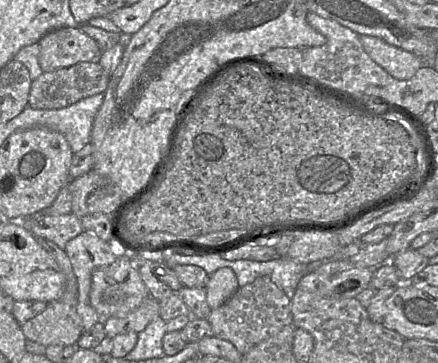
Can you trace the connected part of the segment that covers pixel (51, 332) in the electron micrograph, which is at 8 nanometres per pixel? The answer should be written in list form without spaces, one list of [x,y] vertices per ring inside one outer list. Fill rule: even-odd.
[[[35,236],[39,245],[56,261],[65,277],[65,285],[62,295],[48,303],[46,309],[36,317],[20,325],[22,333],[29,341],[39,343],[45,347],[53,343],[61,343],[63,346],[76,345],[84,329],[81,318],[77,312],[78,306],[78,282],[74,274],[71,261],[64,250],[54,242]]]

